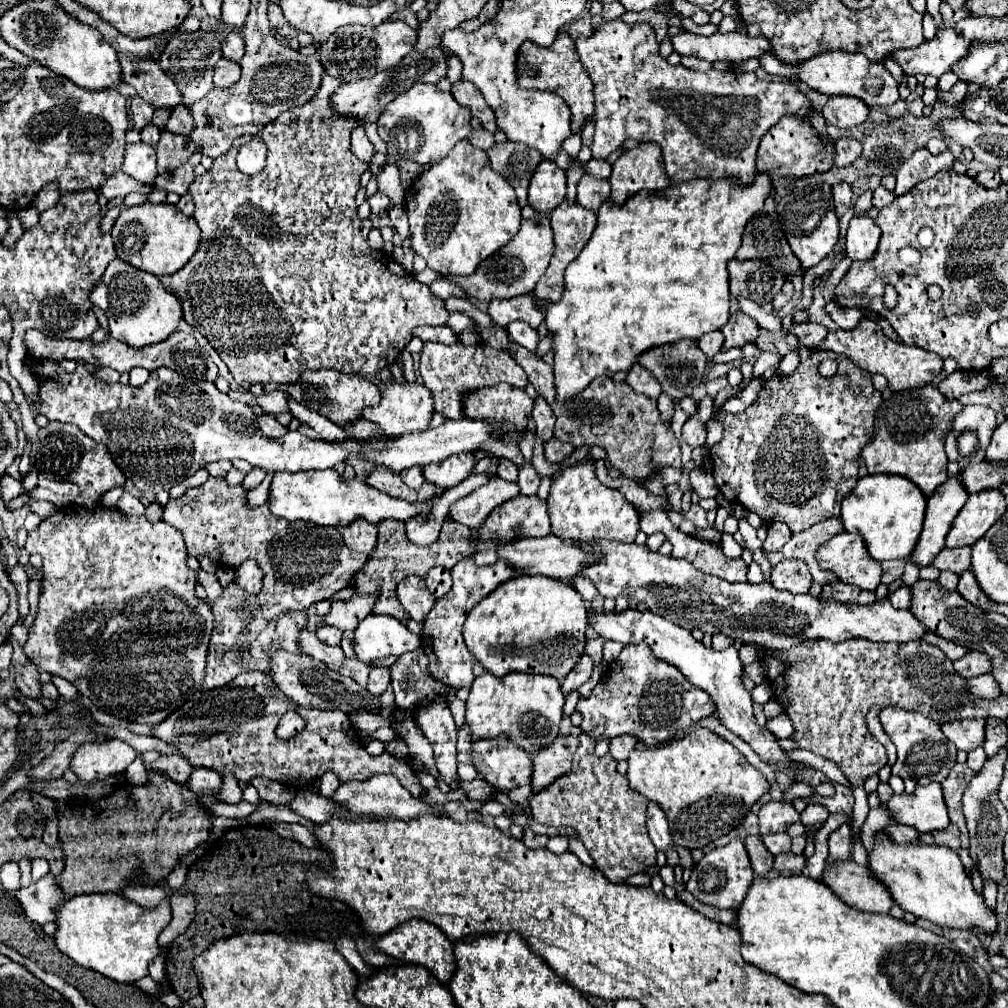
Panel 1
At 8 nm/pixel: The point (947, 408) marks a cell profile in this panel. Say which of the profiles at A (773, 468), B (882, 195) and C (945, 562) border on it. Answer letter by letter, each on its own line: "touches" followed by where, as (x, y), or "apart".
A: touches (873, 429)
B: apart
C: apart

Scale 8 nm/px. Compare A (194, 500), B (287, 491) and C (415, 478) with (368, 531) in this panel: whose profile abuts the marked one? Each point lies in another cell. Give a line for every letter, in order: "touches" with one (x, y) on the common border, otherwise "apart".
A: touches (348, 546)
B: touches (358, 518)
C: apart

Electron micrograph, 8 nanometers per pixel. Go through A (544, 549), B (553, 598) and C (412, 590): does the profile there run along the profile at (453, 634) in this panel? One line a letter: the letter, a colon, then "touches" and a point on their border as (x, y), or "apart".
A: touches (510, 564)
B: touches (473, 607)
C: touches (429, 611)

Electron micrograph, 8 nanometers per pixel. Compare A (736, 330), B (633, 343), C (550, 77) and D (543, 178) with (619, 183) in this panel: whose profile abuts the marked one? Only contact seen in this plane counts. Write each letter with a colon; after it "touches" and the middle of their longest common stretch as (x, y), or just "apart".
A: apart
B: touches (638, 193)
C: apart
D: apart

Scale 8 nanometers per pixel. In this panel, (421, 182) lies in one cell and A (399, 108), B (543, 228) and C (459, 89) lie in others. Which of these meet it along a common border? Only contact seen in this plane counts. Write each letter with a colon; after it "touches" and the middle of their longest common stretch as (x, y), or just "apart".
A: touches (455, 145)
B: touches (487, 258)
C: apart

